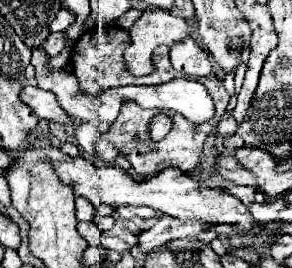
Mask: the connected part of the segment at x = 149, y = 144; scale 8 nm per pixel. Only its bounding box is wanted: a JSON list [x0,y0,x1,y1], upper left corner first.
[96,78,230,176]

